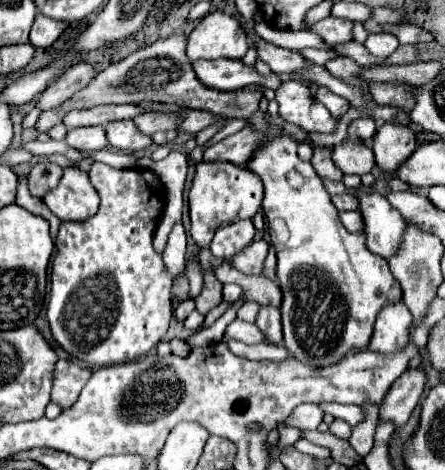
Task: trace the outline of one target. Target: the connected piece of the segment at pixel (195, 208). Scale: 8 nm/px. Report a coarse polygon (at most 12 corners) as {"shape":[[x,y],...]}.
{"shape":[[200,162],[188,192],[190,234],[252,218],[262,180],[246,166]]}

